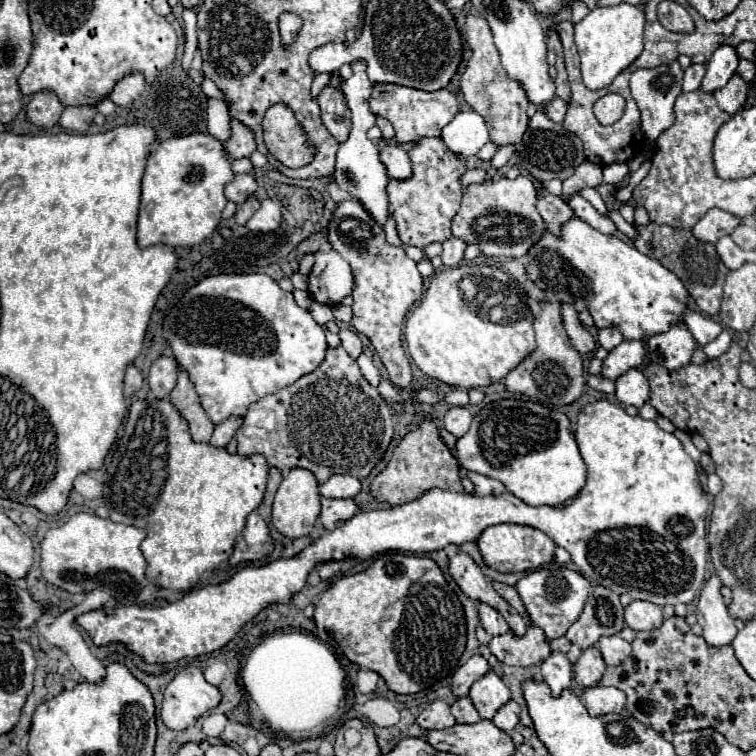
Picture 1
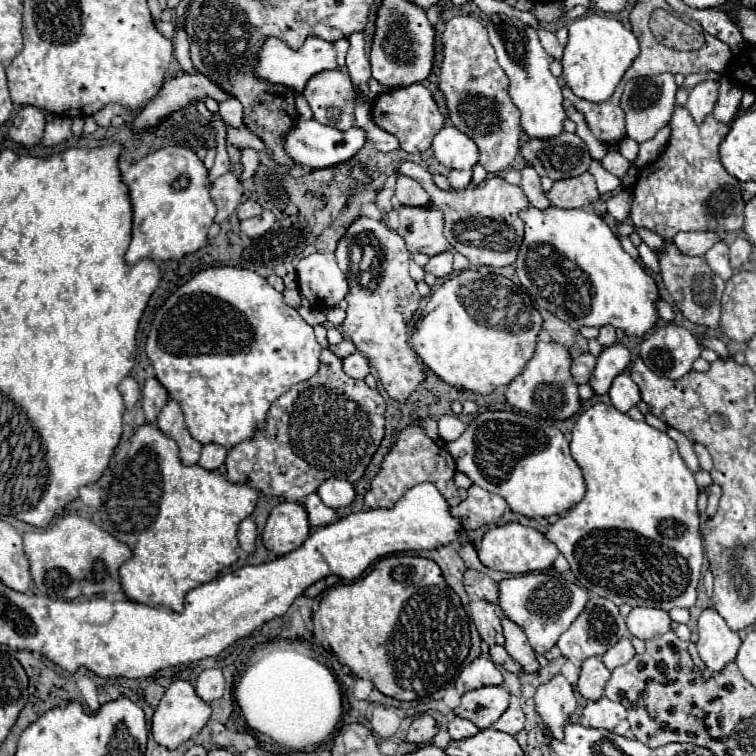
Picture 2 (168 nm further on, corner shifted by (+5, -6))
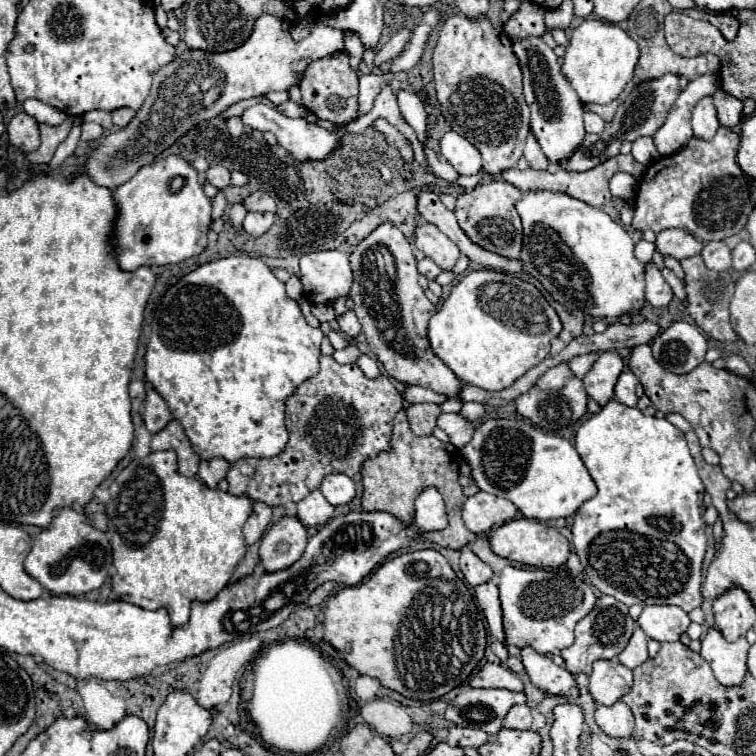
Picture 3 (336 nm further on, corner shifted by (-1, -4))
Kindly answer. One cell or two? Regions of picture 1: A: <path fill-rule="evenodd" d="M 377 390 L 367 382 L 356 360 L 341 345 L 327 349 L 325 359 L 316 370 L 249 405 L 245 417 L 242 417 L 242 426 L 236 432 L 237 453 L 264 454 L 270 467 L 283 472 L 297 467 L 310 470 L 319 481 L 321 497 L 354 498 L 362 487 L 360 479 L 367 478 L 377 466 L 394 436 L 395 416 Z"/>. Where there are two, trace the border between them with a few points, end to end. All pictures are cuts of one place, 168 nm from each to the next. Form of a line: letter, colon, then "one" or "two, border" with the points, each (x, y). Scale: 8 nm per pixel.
A: two, border (359, 479), (347, 472), (334, 473), (320, 484)

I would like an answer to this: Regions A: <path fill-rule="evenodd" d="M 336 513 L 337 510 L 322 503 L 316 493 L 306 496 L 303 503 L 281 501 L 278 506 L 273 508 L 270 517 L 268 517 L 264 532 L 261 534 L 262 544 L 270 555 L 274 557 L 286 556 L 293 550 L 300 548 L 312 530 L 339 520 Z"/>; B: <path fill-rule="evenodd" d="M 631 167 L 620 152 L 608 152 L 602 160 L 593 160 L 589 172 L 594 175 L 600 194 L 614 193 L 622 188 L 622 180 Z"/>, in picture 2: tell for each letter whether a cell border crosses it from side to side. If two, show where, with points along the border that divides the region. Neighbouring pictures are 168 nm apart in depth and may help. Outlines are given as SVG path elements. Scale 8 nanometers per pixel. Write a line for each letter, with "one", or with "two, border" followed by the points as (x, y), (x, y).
A: two, border (303, 503), (302, 506), (305, 509), (307, 521), (312, 529)
B: two, border (600, 161), (599, 163), (603, 167), (620, 178)

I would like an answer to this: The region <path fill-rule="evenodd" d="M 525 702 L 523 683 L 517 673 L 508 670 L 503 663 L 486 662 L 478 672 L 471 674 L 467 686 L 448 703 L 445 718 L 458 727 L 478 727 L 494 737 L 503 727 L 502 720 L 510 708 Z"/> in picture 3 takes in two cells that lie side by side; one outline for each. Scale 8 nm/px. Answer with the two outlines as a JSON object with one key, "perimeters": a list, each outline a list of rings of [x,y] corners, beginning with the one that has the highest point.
{"perimeters":[[[[486,662],[478,672],[471,674],[467,686],[476,689],[500,688],[523,692],[523,683],[517,673],[511,672],[499,662]]],[[[466,686],[448,703],[445,718],[458,727],[478,727],[494,737],[503,727],[502,720],[510,708],[525,702],[523,692]]]]}

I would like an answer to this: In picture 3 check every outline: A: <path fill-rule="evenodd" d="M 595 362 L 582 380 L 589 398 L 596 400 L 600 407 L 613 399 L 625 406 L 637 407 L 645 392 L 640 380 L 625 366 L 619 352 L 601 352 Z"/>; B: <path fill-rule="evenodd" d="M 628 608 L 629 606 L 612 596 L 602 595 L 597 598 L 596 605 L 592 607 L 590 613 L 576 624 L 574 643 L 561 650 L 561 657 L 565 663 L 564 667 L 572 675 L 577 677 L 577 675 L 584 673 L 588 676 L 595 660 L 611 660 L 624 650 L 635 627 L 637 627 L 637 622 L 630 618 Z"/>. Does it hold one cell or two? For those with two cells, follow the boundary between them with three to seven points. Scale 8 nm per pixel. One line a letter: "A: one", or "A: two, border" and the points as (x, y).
A: two, border (627, 367), (615, 381), (613, 398)
B: one

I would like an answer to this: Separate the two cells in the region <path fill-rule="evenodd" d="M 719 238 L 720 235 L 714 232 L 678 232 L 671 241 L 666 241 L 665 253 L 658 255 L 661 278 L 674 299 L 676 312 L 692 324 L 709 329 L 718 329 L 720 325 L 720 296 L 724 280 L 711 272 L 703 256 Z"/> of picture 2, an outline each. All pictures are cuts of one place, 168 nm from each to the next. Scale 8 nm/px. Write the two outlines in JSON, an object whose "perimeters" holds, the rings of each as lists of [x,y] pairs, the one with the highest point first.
{"perimeters":[[[[678,232],[674,238],[671,238],[671,243],[678,247],[678,251],[683,255],[691,257],[703,257],[706,251],[712,248],[720,238],[714,232]]],[[[666,241],[665,253],[658,255],[661,278],[674,299],[676,312],[692,324],[718,329],[720,325],[720,296],[724,280],[711,272],[704,257],[691,257],[678,251],[671,241]]]]}

